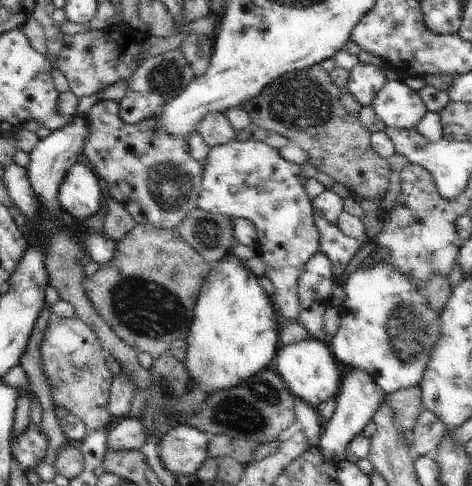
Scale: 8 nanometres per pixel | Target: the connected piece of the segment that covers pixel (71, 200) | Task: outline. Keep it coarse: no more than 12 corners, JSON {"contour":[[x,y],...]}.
{"contour":[[80,162],[57,197],[69,219],[101,209],[99,179]]}

